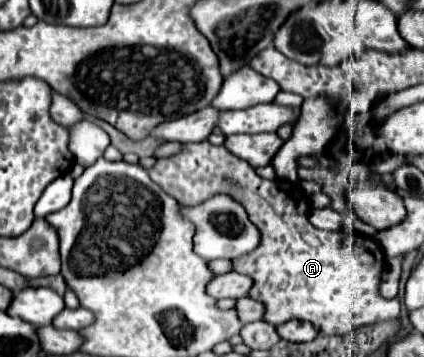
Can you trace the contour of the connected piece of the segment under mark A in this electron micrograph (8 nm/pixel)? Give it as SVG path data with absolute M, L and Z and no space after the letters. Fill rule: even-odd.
M209 141L187 143L179 155L159 159L157 165L149 169L149 175L157 185L161 185L163 191L175 197L181 205L195 207L205 199L223 193L245 207L251 221L261 231L261 245L257 247L257 257L241 257L241 259L233 259L233 263L235 263L235 271L241 271L255 281L253 289L249 291L249 297L265 303L267 311L263 319L267 323L281 325L291 319L299 319L299 321L313 323L323 335L347 335L353 329L359 329L363 325L399 317L399 305L401 305L399 297L385 299L379 293L381 277L385 271L385 253L381 251L381 245L375 239L345 229L323 231L313 227L307 219L307 197L305 199L291 197L287 191L281 189L281 183L259 177L249 163L233 155L225 145L217 147L211 145Z

